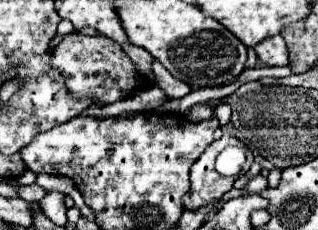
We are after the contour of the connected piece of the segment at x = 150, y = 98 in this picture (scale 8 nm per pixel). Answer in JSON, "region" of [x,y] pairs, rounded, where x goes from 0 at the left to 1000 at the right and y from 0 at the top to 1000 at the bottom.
{"region":[[[491,365],[465,387],[355,452],[308,465],[299,448],[280,461],[264,487],[274,500],[327,513],[362,509],[390,487],[472,483],[509,461],[528,435],[522,409]]]}

